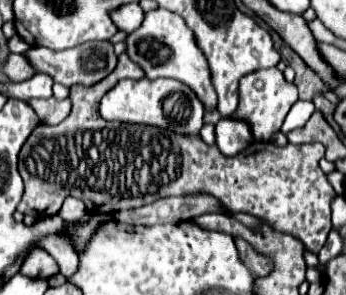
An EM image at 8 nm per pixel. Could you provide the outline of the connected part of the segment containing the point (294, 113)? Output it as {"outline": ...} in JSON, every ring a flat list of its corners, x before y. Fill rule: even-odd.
{"outline":[[297,101,297,103,291,107,291,111,289,111,289,115,287,115,281,131,283,131,283,133,289,133,289,131,293,131,293,129,297,129,297,127,303,127,305,121,309,121,309,117,311,117,313,113,315,113,315,105,313,105,311,101]]}

